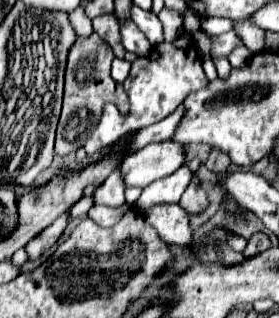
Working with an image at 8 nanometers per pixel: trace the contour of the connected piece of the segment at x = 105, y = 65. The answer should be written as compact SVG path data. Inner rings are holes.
M91 34L87 38L77 38L75 44L69 50L69 64L65 66L65 94L63 94L63 110L61 110L61 118L59 118L59 126L57 126L57 140L55 140L55 152L61 156L67 156L69 152L75 152L77 148L81 148L89 134L93 134L93 130L97 128L101 114L103 114L103 106L107 102L115 102L119 106L119 110L127 110L129 108L129 98L123 90L123 86L119 82L115 82L109 74L111 70L111 62L113 62L115 54L111 50L111 46L99 38L99 34Z

